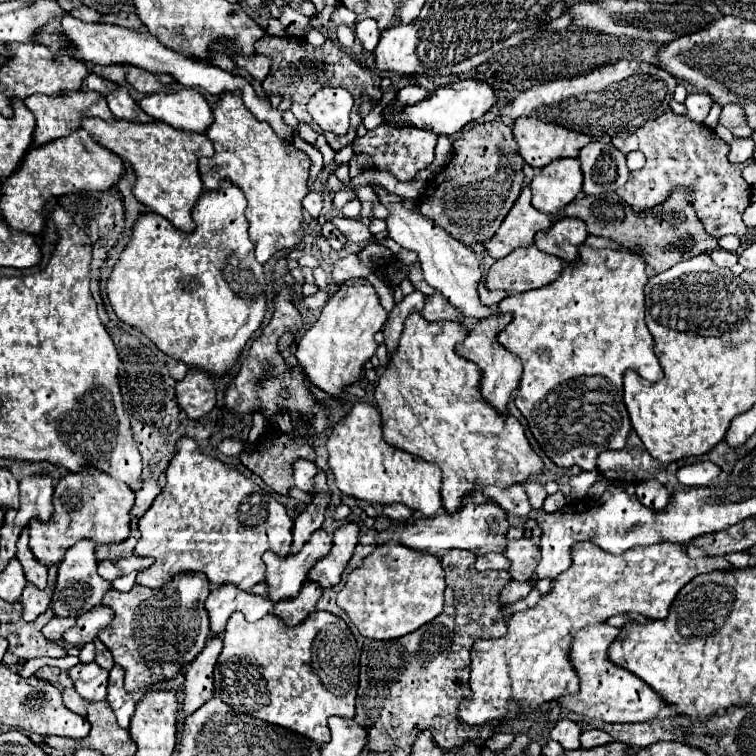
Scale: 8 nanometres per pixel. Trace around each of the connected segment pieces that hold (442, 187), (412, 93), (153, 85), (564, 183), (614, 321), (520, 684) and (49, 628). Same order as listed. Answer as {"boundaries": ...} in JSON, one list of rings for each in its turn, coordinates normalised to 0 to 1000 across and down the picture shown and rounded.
{"boundaries":[[[[661,156],[635,159],[614,169],[601,185],[601,206],[593,220],[566,241],[556,265],[556,280],[582,302],[590,302],[590,307],[614,325],[640,325],[685,262],[693,243],[690,214],[685,193],[675,180],[675,167]]],[[[537,114],[537,116],[526,119],[524,132],[521,132],[521,138],[519,138],[519,146],[532,146],[532,143],[537,143],[537,140],[542,140],[542,138],[550,138],[550,135],[561,132],[561,130],[563,130],[563,119],[561,119],[561,116]]],[[[172,87],[167,106],[188,124],[212,122],[220,111],[230,108],[230,103],[225,98],[201,98],[201,95],[193,95],[188,90],[177,90],[177,87]]],[[[762,209],[733,212],[728,220],[714,222],[704,235],[704,272],[720,283],[735,286],[749,270],[770,257],[772,230]]],[[[765,325],[765,347],[751,349],[741,368],[690,389],[675,389],[659,402],[659,413],[677,415],[677,426],[661,439],[661,455],[688,471],[693,481],[683,540],[698,556],[698,563],[717,590],[720,601],[741,619],[767,616],[770,622],[788,622],[788,606],[799,595],[825,593],[833,553],[823,529],[823,495],[836,487],[849,500],[876,503],[876,487],[865,466],[865,447],[852,429],[852,378],[854,344],[833,328],[780,328]]],[[[767,717],[757,725],[757,749],[730,767],[730,778],[725,786],[714,791],[706,804],[693,810],[680,810],[672,820],[672,836],[656,847],[630,847],[624,857],[624,892],[622,892],[622,913],[624,918],[611,926],[606,934],[606,950],[616,958],[640,958],[646,952],[667,950],[672,944],[672,926],[690,926],[688,937],[709,937],[717,929],[735,926],[749,918],[762,918],[767,910],[767,897],[754,873],[757,844],[765,833],[778,825],[802,823],[807,815],[844,810],[854,817],[881,817],[884,807],[899,783],[915,765],[939,754],[966,754],[966,743],[958,735],[934,735],[915,741],[907,730],[907,720],[873,717],[862,722],[841,722],[831,730],[812,735],[783,717]]],[[[71,815],[56,833],[56,839],[69,847],[69,849],[77,849],[82,844],[82,839],[95,831],[101,825],[101,817],[98,815],[90,815],[90,817],[79,817],[79,815]]]]}

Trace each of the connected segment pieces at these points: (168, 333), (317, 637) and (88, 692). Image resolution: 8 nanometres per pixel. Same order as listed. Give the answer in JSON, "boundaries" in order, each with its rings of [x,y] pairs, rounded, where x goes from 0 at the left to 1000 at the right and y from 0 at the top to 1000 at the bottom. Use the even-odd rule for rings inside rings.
{"boundaries":[[[[294,235],[286,251],[270,251],[259,265],[254,275],[254,288],[259,294],[257,307],[241,307],[209,283],[185,283],[177,294],[172,320],[140,370],[143,397],[161,426],[190,439],[225,474],[288,497],[307,487],[352,413],[349,354],[336,341],[336,323],[328,315],[323,275],[323,254],[302,235]]],[[[415,807],[399,825],[378,828],[365,812],[352,812],[341,823],[328,823],[320,810],[310,810],[299,825],[294,849],[296,857],[283,884],[283,918],[312,942],[389,966],[423,984],[437,979],[437,947],[468,947],[476,857],[466,833],[450,815]]],[[[127,876],[103,878],[90,886],[90,894],[98,899],[98,910],[111,926],[127,929],[140,923],[140,907],[143,907],[143,886],[130,881]]]]}

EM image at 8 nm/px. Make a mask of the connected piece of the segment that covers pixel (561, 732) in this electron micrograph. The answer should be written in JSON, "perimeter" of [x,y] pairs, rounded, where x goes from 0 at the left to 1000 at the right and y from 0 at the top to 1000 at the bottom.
{"perimeter":[[[743,950],[735,955],[735,960],[730,963],[728,968],[728,976],[741,981],[749,992],[757,992],[757,989],[767,989],[767,966],[765,966],[765,958],[751,952],[751,950]]]}

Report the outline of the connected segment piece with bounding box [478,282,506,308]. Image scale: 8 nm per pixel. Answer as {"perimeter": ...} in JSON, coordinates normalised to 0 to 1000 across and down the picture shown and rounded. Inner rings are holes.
{"perimeter":[[[640,373],[632,376],[632,389],[635,389],[638,402],[643,402],[643,405],[648,405],[648,407],[656,407],[656,402],[669,392],[667,386],[648,386],[648,384],[640,378]]]}

